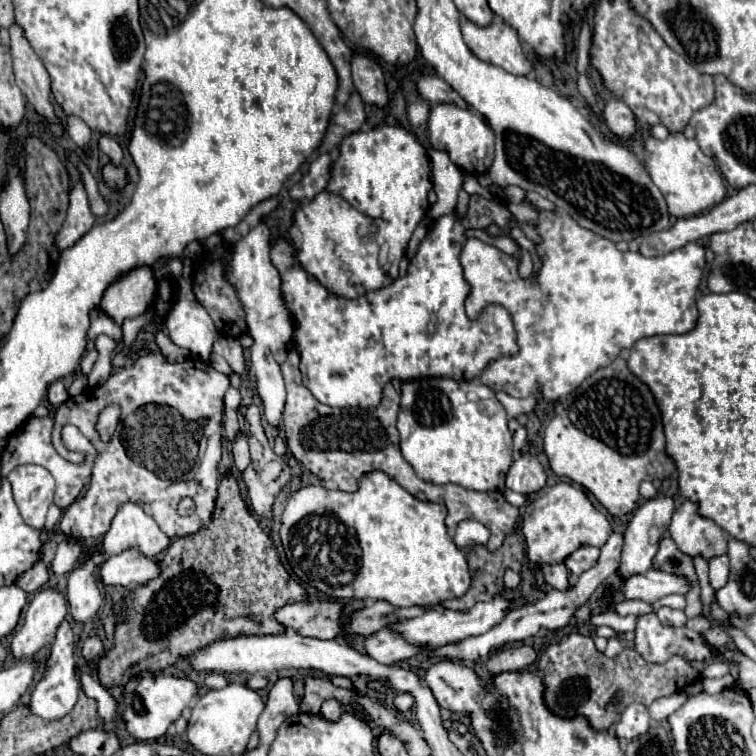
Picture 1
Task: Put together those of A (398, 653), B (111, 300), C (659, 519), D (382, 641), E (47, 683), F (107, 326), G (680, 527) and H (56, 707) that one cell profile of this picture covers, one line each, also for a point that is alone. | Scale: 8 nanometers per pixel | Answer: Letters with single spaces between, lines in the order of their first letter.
A D
B
C
E H
F
G

